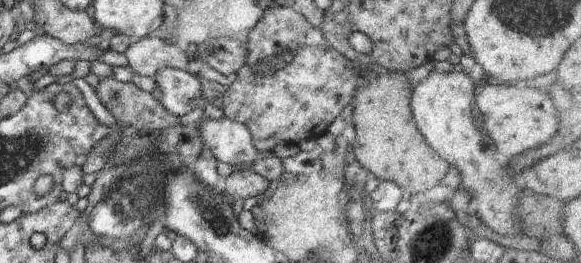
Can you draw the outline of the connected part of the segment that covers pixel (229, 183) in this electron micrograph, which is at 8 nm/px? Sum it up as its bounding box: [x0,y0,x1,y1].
[225,170,270,199]

